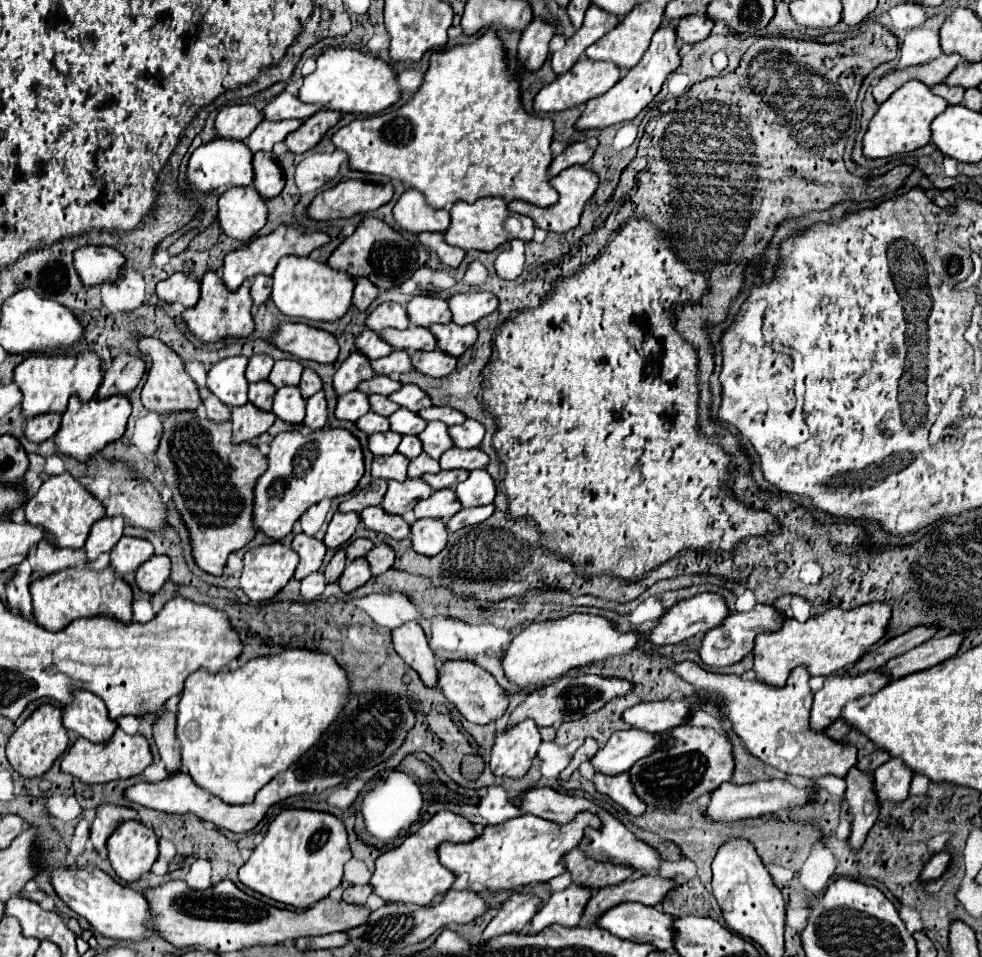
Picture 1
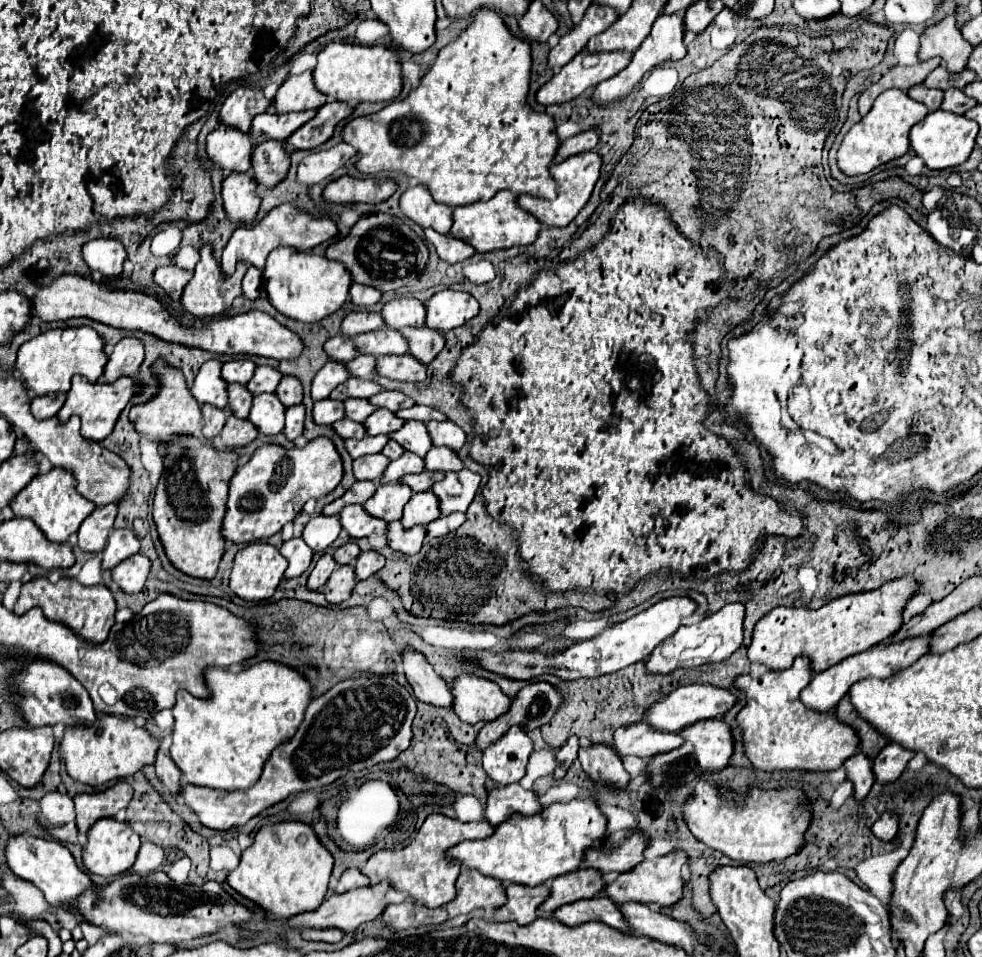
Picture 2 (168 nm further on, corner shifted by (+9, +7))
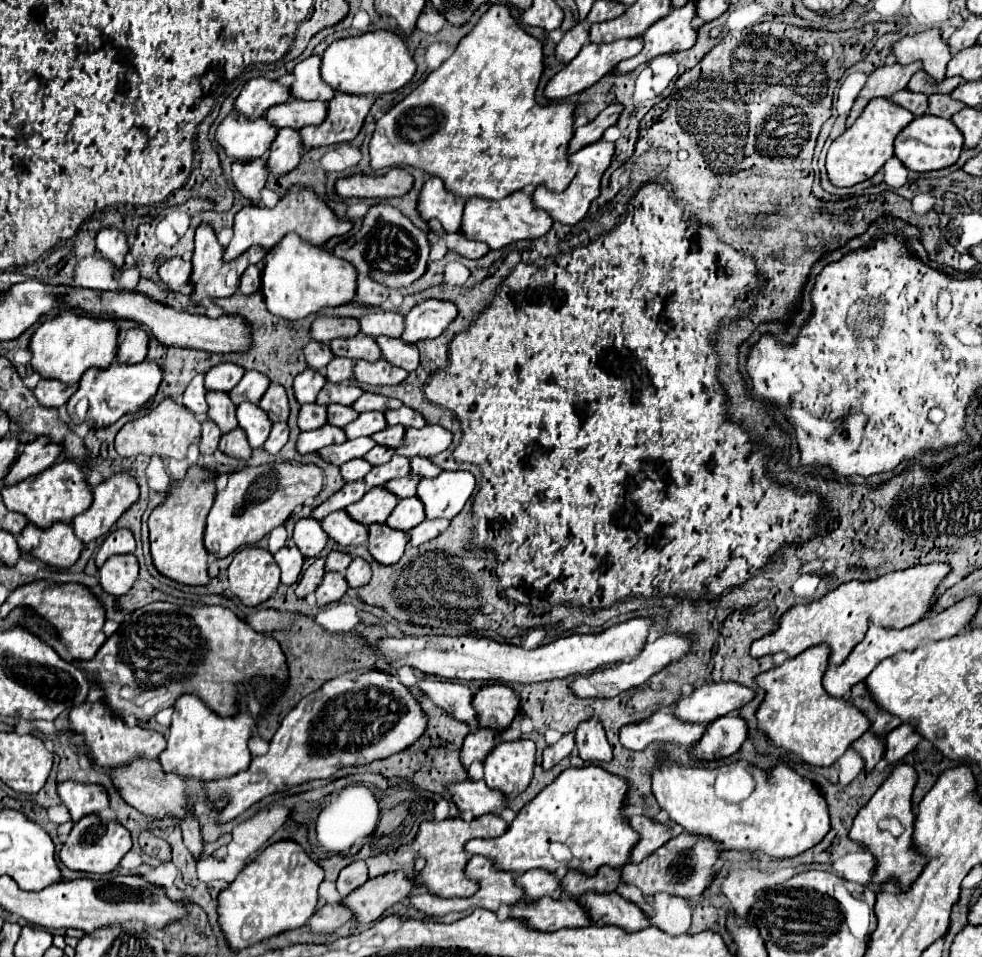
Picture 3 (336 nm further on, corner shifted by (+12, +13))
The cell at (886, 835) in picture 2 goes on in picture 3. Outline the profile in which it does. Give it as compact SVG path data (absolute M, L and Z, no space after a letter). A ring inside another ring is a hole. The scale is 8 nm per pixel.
M896 765L892 775L880 785L880 789L872 795L872 799L860 809L860 813L854 819L854 825L850 829L850 839L862 843L868 847L874 857L876 857L876 875L872 879L874 885L880 885L888 879L896 879L904 889L910 887L910 883L920 875L920 869L924 867L924 857L920 857L916 851L912 851L912 823L914 823L914 813L912 813L912 789L916 785L916 771L910 765ZM896 817L904 833L900 837L890 835L888 831L880 829L880 821Z

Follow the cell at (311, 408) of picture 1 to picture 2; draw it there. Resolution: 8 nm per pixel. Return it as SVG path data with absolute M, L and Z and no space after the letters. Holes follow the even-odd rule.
M289 407L285 411L285 437L287 441L295 441L303 433L303 419L305 419L305 407Z

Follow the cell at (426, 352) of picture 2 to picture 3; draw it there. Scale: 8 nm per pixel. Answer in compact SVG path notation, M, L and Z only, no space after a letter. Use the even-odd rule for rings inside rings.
M378 337L376 339L382 349L382 359L392 365L398 365L406 371L414 371L420 365L420 355L416 345L408 345L402 337Z

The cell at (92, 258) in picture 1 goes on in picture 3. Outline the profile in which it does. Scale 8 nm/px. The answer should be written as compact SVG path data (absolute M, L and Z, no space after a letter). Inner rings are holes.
M100 229L96 235L96 251L114 263L114 267L124 265L124 257L128 253L128 243L126 235L118 229Z

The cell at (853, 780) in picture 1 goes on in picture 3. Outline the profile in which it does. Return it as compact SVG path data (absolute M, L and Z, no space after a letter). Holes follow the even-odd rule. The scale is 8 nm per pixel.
M866 731L860 739L856 739L852 743L852 749L862 757L864 761L864 773L870 773L876 763L882 759L882 753L884 753L884 741L874 737L872 731Z

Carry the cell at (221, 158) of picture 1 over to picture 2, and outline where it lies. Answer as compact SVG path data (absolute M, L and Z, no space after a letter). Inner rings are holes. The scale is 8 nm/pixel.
M225 123L207 137L209 159L233 173L245 173L251 169L253 149L255 143L251 141L251 135L237 131L235 127L227 127Z

